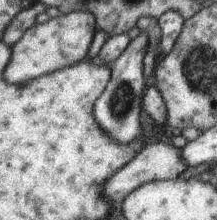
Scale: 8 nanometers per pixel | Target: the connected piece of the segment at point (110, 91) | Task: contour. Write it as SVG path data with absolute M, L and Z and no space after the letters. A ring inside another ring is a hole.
M142 31L133 39L126 50L110 66L111 77L107 87L94 103L92 114L100 129L107 137L122 146L130 146L143 131L140 124L140 111L145 88L143 77L143 58L148 46L148 36Z

